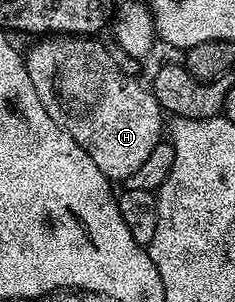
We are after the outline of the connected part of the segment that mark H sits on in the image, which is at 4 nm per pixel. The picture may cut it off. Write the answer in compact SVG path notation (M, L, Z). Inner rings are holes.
M46 36L36 43L30 51L25 51L26 67L28 76L32 76L32 86L36 88L36 94L40 96L40 102L63 128L92 156L92 161L104 176L111 180L125 180L148 160L152 148L156 148L158 142L164 138L164 111L162 105L154 99L153 93L130 94L127 98L118 98L114 102L114 90L126 90L130 82L114 67L114 62L110 59L110 54L101 46L94 42L90 36Z

